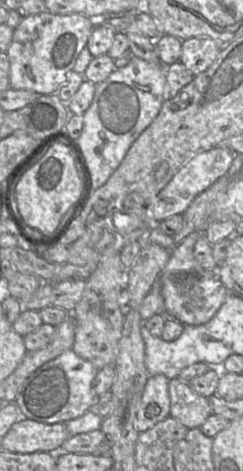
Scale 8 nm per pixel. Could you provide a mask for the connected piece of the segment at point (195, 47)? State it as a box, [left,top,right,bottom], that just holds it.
[180,37,222,74]

